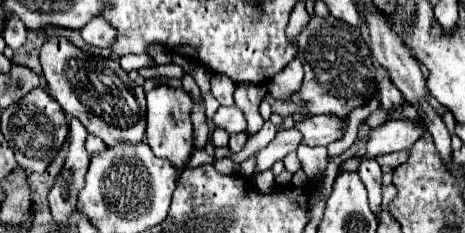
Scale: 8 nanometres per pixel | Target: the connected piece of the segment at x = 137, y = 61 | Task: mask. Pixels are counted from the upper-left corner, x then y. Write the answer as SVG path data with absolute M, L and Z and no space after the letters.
M123 55L119 59L119 65L125 69L125 71L133 71L133 69L141 69L141 67L147 67L147 65L155 65L147 55Z

